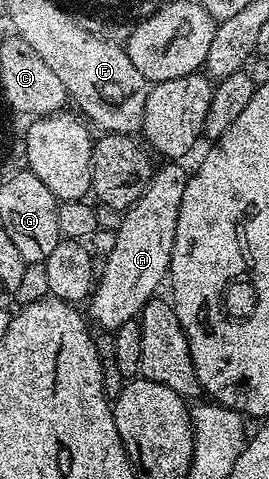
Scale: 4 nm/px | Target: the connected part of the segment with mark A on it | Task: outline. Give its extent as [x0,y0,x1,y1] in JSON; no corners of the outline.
[87,162,187,330]

